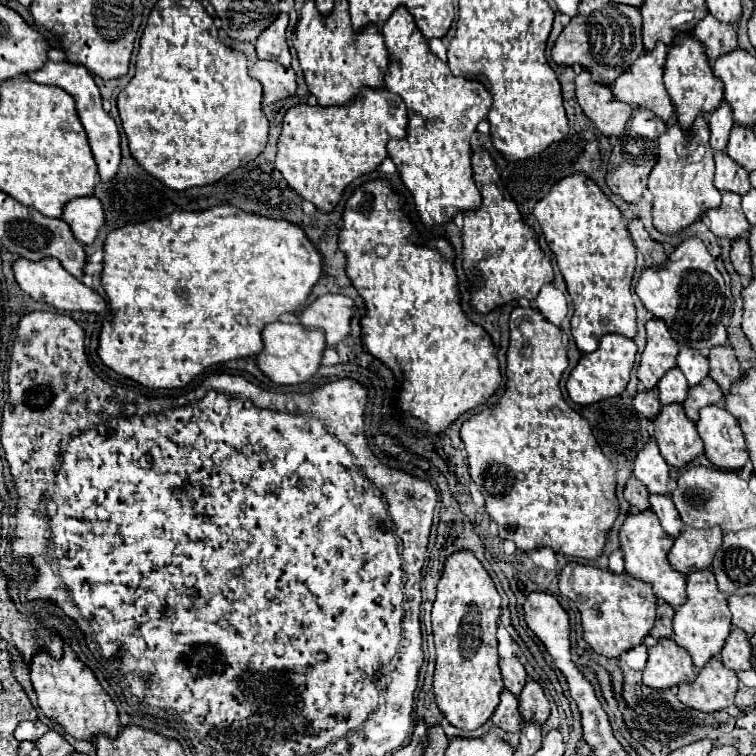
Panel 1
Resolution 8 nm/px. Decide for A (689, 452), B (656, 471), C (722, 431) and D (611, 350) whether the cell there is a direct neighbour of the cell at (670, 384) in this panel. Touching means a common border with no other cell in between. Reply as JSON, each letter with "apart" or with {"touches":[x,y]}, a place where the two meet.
{"A":{"touches":[672,403]},"B":"apart","C":"apart","D":"apart"}

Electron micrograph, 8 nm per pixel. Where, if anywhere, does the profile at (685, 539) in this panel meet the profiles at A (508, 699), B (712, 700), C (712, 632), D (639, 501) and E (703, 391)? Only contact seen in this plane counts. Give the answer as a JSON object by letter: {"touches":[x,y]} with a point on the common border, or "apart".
{"A":"apart","B":"apart","C":{"touches":[697,568]},"D":"apart","E":"apart"}

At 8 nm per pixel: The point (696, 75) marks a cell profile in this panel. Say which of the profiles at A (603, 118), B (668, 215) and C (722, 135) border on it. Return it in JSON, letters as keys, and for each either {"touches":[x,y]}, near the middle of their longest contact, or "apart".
{"A":"apart","B":{"touches":[691,124]},"C":{"touches":[715,108]}}

